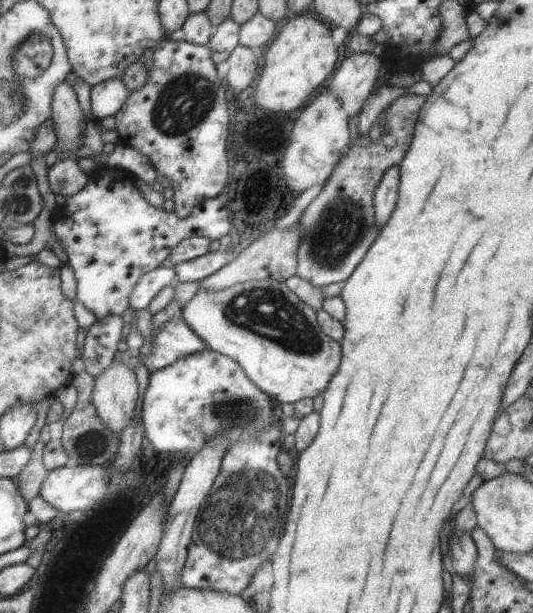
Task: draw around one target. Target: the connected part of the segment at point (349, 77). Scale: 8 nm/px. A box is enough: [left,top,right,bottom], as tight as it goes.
[330,53,378,117]

